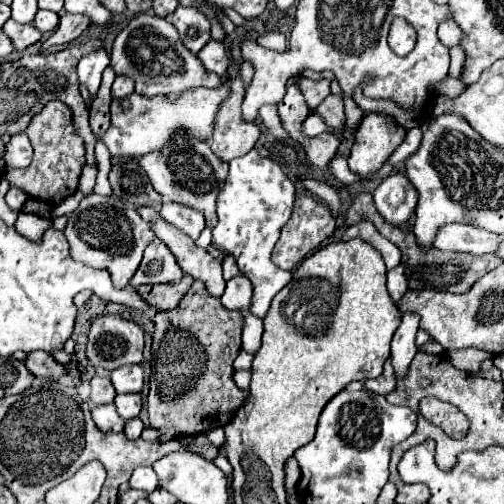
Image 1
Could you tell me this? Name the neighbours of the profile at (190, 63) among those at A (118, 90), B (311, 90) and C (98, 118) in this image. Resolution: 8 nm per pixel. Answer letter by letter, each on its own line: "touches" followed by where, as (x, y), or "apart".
A: touches (130, 78)
B: apart
C: touches (113, 70)

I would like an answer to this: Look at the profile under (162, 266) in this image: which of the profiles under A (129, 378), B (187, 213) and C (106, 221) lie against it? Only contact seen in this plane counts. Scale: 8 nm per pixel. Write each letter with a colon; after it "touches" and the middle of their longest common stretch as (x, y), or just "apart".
A: apart
B: apart
C: touches (141, 260)

